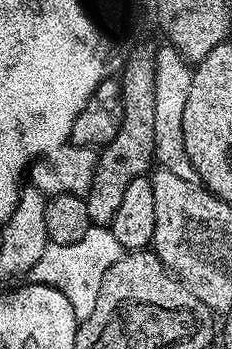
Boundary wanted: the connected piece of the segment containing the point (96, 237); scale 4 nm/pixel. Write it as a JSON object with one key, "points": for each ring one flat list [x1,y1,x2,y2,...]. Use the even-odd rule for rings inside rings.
{"points":[[92,225,89,231,77,243,68,245,53,245,48,243,41,251,41,259,32,267,30,280,37,285,48,285,59,289,69,303,73,303,73,315,76,321,87,321,93,315,93,307,97,307,97,291,101,287,101,279,117,259,124,254,121,243,113,239,110,228]]}

